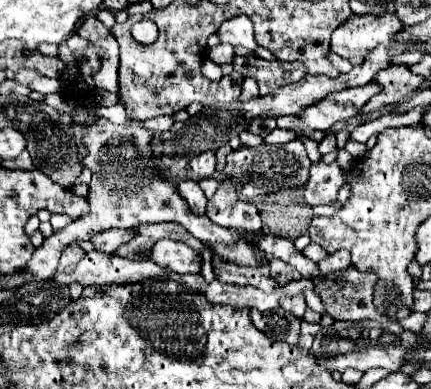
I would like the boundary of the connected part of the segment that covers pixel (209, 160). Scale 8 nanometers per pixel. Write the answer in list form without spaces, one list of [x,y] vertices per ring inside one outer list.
[[[206,151],[206,153],[196,155],[190,161],[190,167],[198,177],[212,177],[214,171],[216,171],[216,153],[214,151]]]

